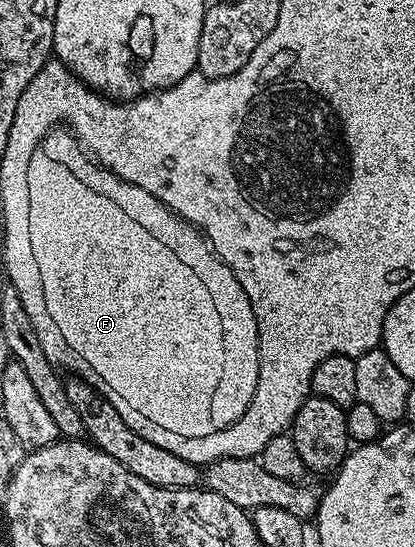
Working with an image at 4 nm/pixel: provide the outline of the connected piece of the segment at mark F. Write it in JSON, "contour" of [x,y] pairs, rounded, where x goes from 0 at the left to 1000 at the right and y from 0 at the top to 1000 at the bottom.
{"contour":[[[133,234],[106,250],[113,256],[113,282],[152,300],[123,300],[123,307],[108,307],[108,333],[65,333],[70,448],[80,452],[80,475],[89,475],[89,490],[99,495],[108,550],[113,559],[123,559],[123,574],[133,574],[133,589],[142,589],[142,603],[161,611],[161,625],[171,625],[190,647],[210,647],[210,662],[219,662],[219,669],[229,669],[229,676],[239,676],[239,684],[248,684],[248,691],[258,691],[258,698],[267,698],[267,706],[277,706],[277,713],[287,713],[287,720],[296,720],[323,750],[352,766],[366,766],[405,790],[427,790],[427,797],[482,801],[504,797],[504,790],[533,790],[569,771],[590,746],[600,746],[624,686],[624,609],[590,527],[581,527],[566,499],[518,466],[472,415],[417,389],[388,366],[349,351],[349,344],[330,344],[318,333],[292,329],[275,314],[212,287],[164,236]]]}

